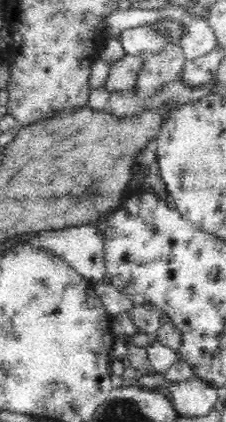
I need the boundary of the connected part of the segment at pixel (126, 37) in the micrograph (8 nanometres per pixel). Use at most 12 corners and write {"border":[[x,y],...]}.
{"border":[[155,25],[120,31],[127,54],[159,53],[171,44]]}

